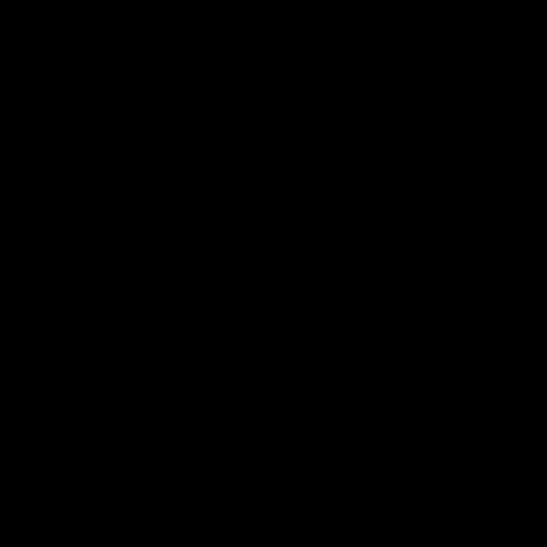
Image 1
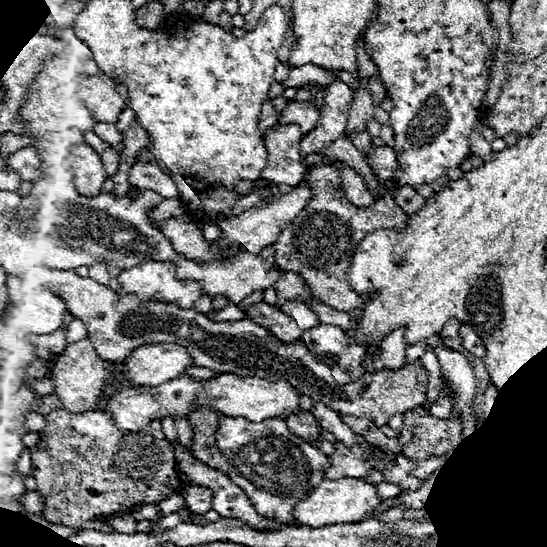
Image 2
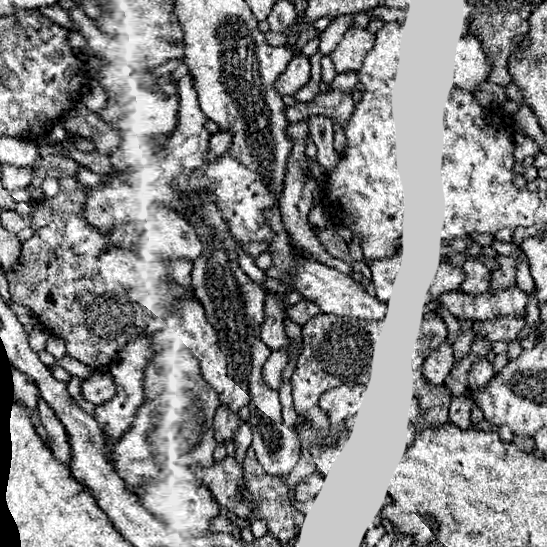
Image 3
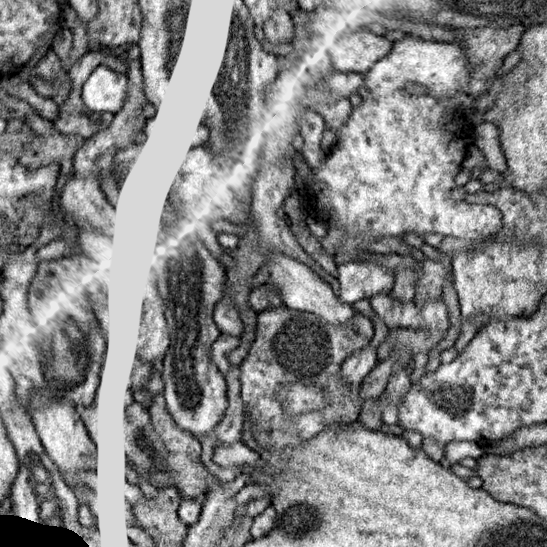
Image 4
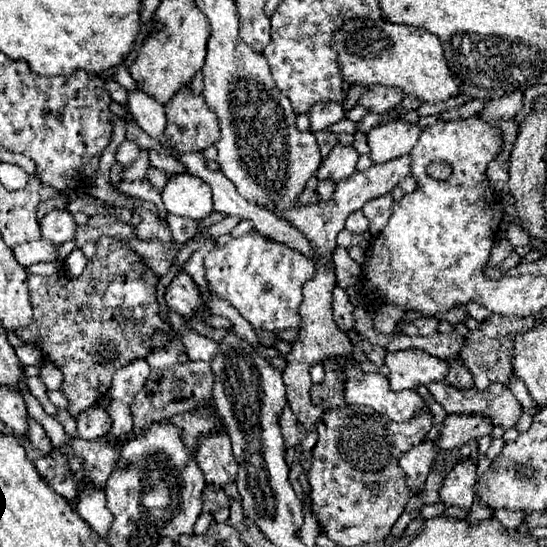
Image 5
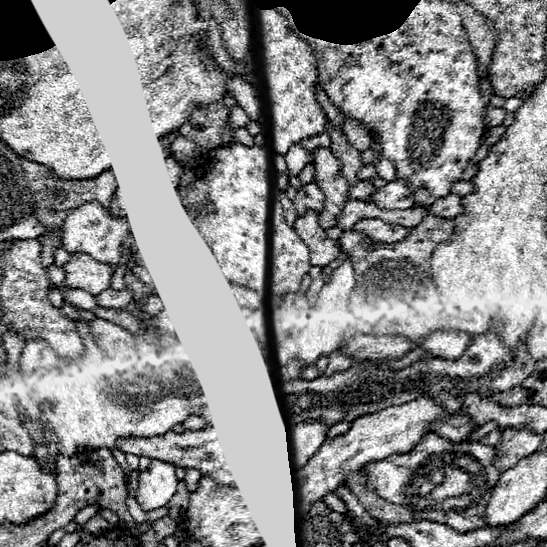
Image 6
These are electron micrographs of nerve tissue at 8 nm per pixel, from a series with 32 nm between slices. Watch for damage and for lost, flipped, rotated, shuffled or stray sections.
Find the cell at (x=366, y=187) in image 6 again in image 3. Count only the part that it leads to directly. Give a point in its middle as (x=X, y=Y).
(x=480, y=347)

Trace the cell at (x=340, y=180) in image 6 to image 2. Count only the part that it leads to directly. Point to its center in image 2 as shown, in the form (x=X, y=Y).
(x=337, y=97)

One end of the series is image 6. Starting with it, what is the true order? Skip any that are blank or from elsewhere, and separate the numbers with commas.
6, 2, 3, 4, 5

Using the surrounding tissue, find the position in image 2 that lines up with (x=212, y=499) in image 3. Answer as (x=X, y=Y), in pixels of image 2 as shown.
(x=364, y=479)

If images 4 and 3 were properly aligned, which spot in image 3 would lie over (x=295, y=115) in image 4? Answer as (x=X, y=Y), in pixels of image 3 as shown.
(x=309, y=126)

